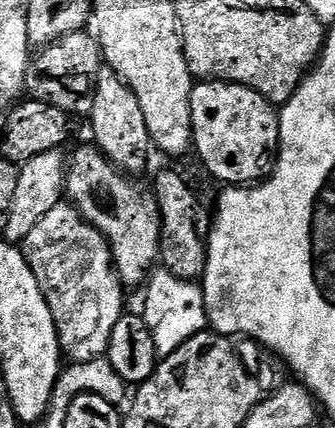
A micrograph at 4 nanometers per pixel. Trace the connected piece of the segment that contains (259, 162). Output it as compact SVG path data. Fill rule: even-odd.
M201 81L191 93L193 147L201 163L221 185L256 185L273 173L281 134L274 104L238 83Z

